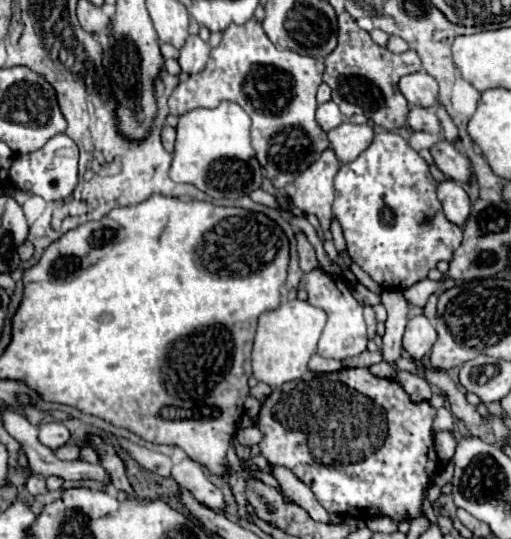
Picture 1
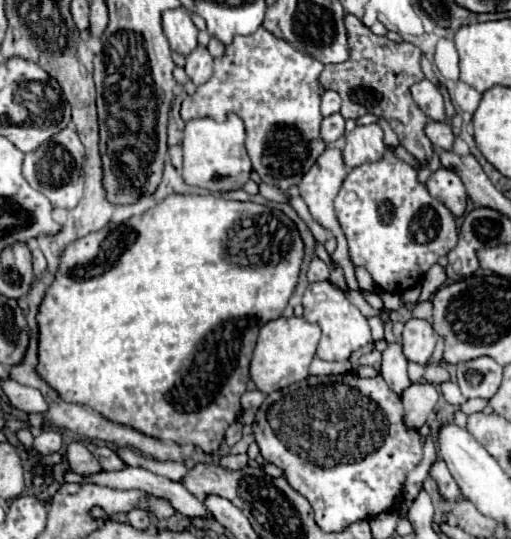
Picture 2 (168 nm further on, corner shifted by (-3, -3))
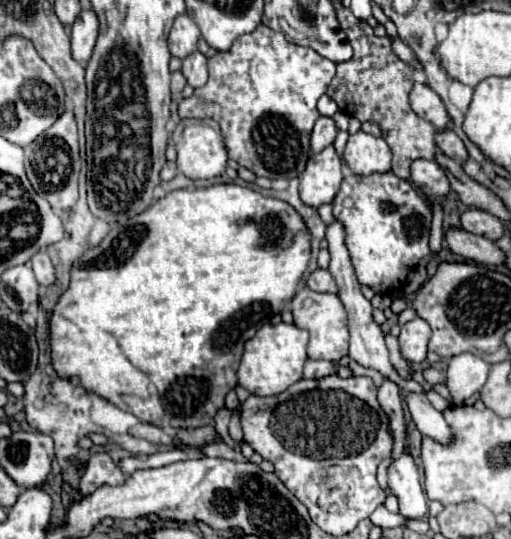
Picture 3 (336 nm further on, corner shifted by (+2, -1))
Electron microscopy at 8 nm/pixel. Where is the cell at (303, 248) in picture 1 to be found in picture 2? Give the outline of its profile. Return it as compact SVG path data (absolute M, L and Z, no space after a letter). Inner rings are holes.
M313 258L313 262L309 264L309 272L307 272L307 278L309 282L323 282L323 280L329 280L329 266L325 262L321 262L319 258Z

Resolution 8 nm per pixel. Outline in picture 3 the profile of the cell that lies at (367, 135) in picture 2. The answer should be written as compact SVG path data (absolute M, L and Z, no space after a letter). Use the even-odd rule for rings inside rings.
M358 130L348 138L342 158L354 174L374 174L390 170L392 154L384 138Z

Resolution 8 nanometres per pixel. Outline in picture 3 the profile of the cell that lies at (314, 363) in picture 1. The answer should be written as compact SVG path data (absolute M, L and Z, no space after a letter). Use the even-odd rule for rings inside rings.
M306 360L304 366L304 378L324 378L338 370L336 362L330 360Z

